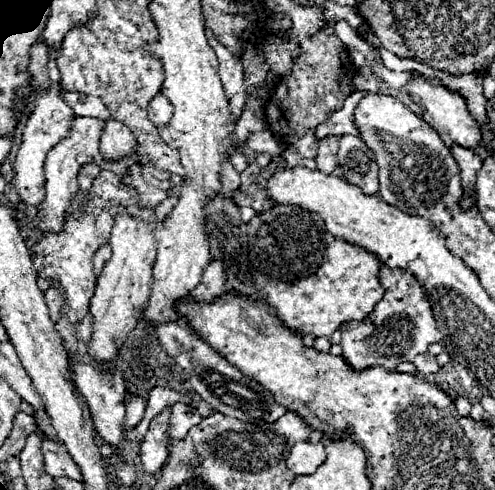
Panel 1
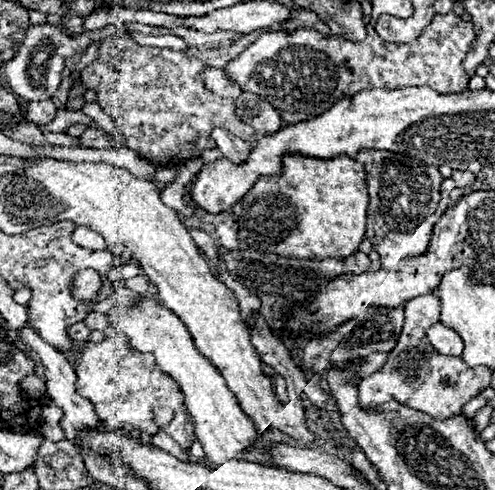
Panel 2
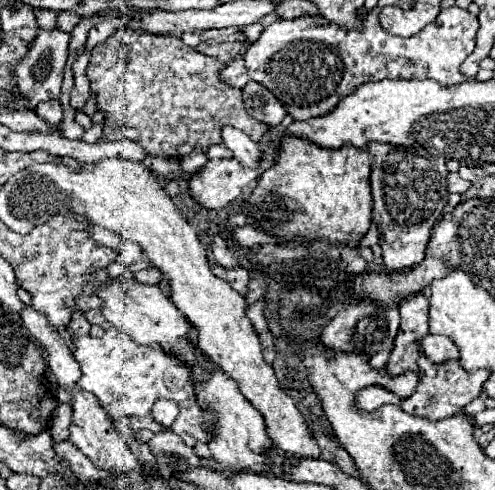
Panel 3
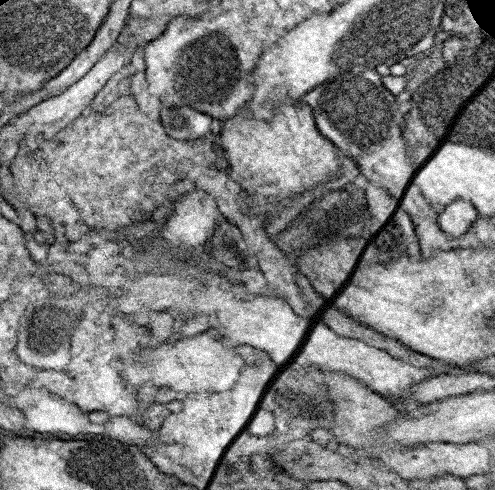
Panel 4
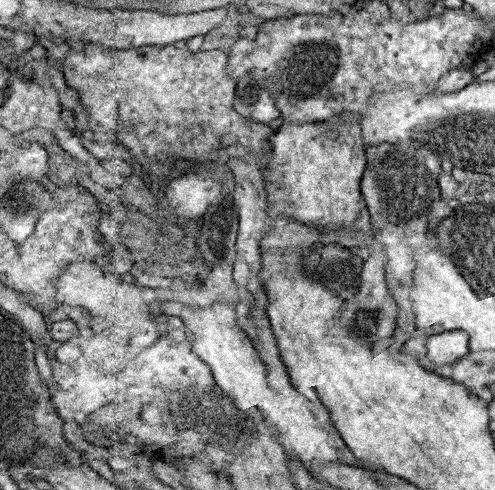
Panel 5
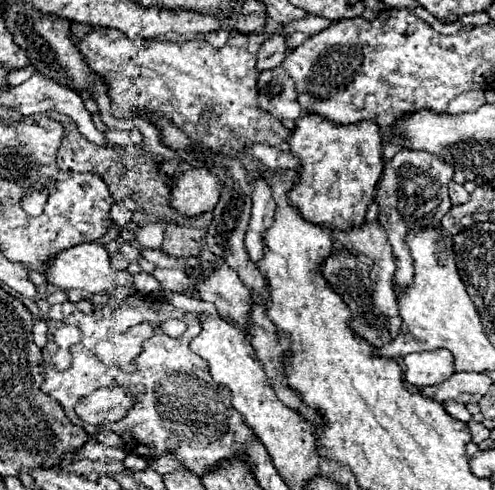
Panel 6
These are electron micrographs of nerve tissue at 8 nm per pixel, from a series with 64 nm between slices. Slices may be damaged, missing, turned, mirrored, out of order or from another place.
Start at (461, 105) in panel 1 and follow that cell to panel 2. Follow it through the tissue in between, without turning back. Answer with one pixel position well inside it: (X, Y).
(252, 14)

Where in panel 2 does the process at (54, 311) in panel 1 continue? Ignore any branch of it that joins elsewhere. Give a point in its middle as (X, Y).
(162, 440)

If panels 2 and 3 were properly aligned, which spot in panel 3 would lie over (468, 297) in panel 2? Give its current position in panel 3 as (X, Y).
(462, 303)

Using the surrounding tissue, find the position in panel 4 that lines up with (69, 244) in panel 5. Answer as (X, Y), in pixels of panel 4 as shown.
(109, 341)

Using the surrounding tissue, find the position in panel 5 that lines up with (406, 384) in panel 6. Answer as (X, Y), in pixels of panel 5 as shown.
(425, 368)

